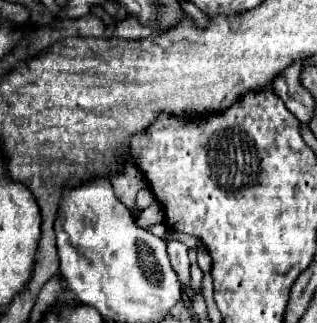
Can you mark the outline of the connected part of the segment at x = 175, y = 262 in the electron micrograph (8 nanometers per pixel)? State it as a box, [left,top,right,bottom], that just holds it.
[168,242,194,300]

